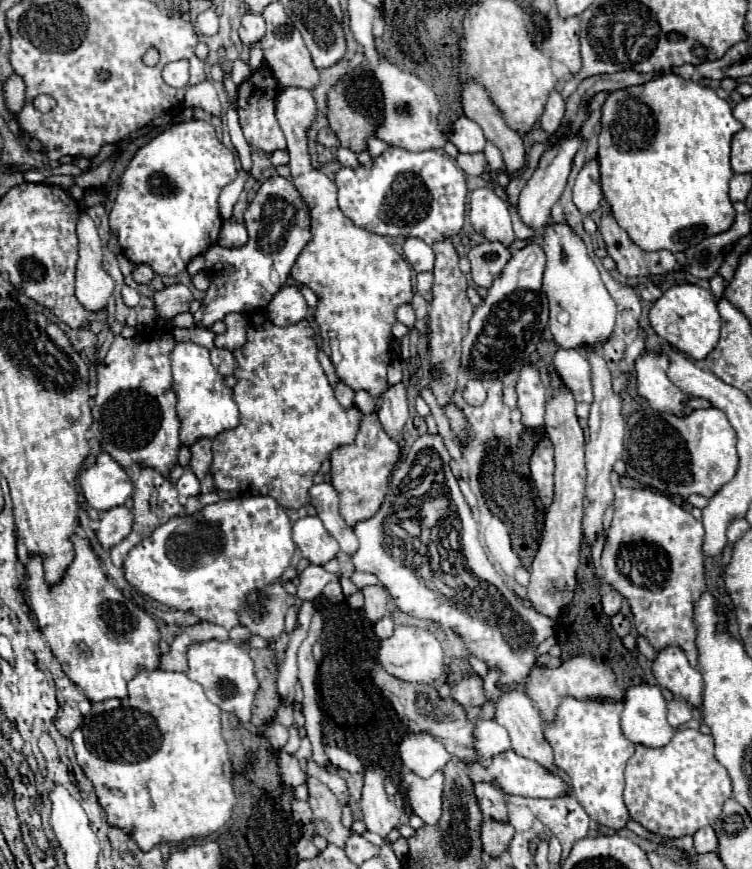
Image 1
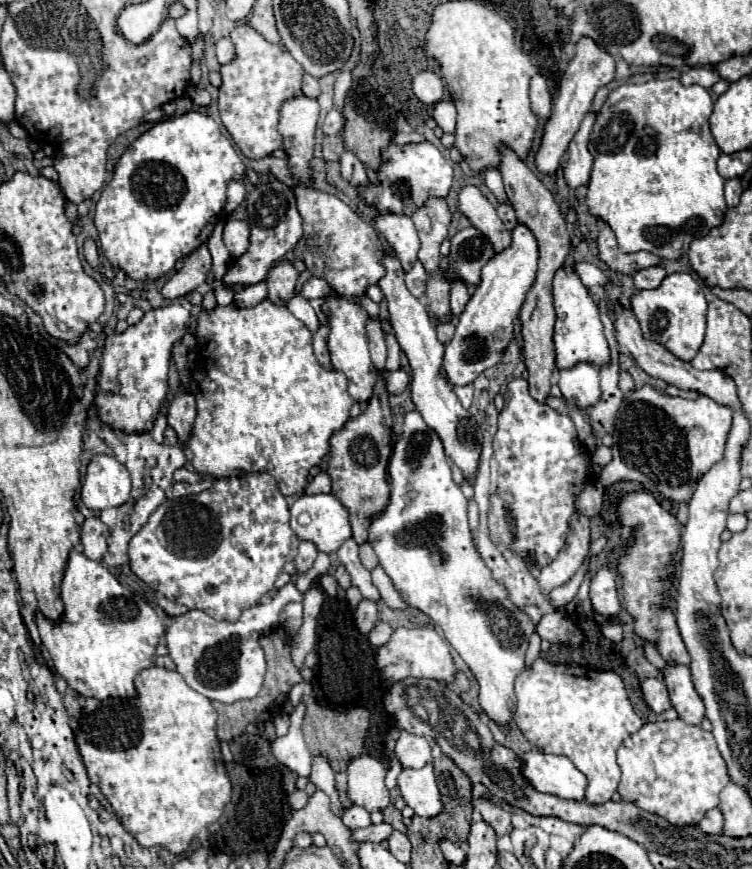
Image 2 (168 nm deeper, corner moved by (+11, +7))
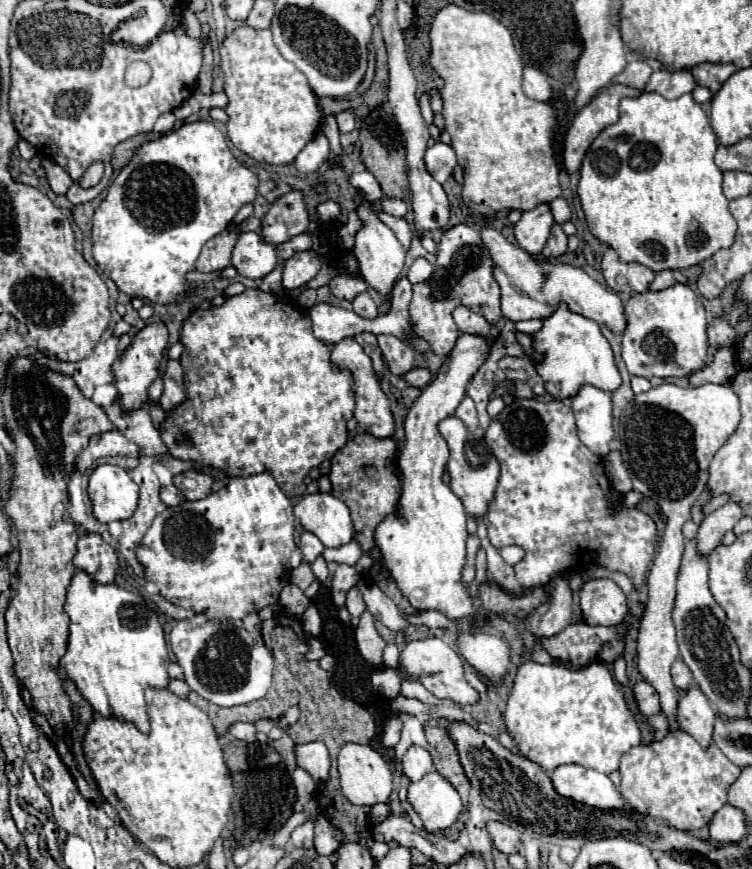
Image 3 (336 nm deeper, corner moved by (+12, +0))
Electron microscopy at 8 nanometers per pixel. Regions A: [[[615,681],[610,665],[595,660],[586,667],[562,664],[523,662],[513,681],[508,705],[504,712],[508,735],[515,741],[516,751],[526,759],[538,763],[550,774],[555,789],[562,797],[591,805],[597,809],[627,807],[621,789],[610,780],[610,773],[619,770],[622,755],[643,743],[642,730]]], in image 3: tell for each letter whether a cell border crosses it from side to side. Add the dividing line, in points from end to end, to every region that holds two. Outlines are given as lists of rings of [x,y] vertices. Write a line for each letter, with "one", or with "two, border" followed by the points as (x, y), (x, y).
A: two, border (550, 775), (560, 764), (577, 763), (604, 772), (609, 776)

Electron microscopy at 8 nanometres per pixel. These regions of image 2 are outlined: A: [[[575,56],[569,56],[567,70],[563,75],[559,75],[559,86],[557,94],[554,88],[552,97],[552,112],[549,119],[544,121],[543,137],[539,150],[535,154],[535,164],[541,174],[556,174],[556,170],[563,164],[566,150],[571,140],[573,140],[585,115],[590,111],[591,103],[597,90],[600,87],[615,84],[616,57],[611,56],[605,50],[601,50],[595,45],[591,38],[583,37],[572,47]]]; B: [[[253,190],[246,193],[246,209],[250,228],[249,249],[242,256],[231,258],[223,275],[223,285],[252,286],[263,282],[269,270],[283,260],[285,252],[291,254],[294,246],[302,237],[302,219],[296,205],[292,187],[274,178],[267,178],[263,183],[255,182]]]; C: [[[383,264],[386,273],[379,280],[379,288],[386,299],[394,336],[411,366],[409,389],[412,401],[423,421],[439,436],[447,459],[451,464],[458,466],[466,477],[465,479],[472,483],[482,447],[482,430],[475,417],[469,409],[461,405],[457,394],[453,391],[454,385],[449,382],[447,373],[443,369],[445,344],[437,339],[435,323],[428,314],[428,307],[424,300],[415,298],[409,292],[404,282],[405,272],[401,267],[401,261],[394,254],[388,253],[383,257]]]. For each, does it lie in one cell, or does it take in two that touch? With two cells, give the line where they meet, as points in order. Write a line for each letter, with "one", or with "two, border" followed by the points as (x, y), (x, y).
A: one
B: one
C: one

